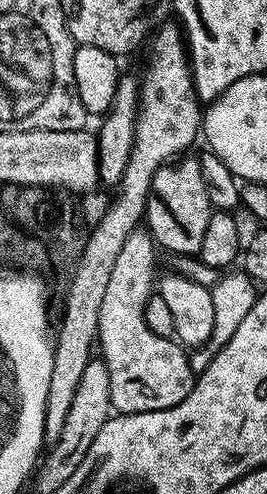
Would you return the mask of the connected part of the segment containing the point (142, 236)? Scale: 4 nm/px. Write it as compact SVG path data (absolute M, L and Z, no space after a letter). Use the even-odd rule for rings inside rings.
M138 228L131 232L131 236L127 236L127 240L123 240L123 249L119 251L119 257L115 259L115 264L111 268L111 276L107 280L107 289L103 292L103 300L99 304L99 328L97 329L97 346L99 347L99 357L107 364L107 373L111 375L111 404L117 414L142 414L143 412L155 412L156 410L166 410L175 404L179 404L183 400L187 400L187 396L193 391L193 383L195 381L195 366L188 358L186 347L173 338L164 338L163 336L155 336L155 332L151 332L151 328L147 328L147 320L145 319L145 309L147 308L147 300L154 297L155 294L155 278L153 282L153 273L157 270L157 254L159 255L159 247L153 240L152 234L148 229Z

